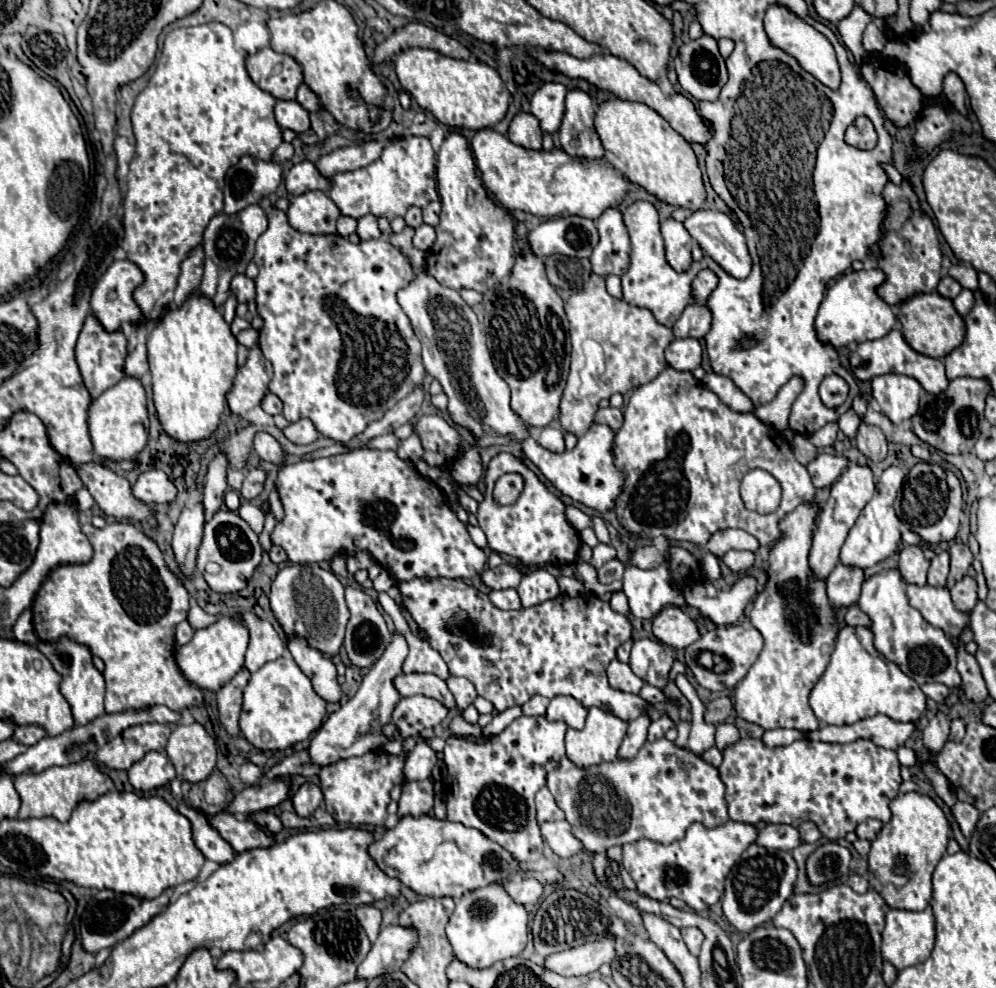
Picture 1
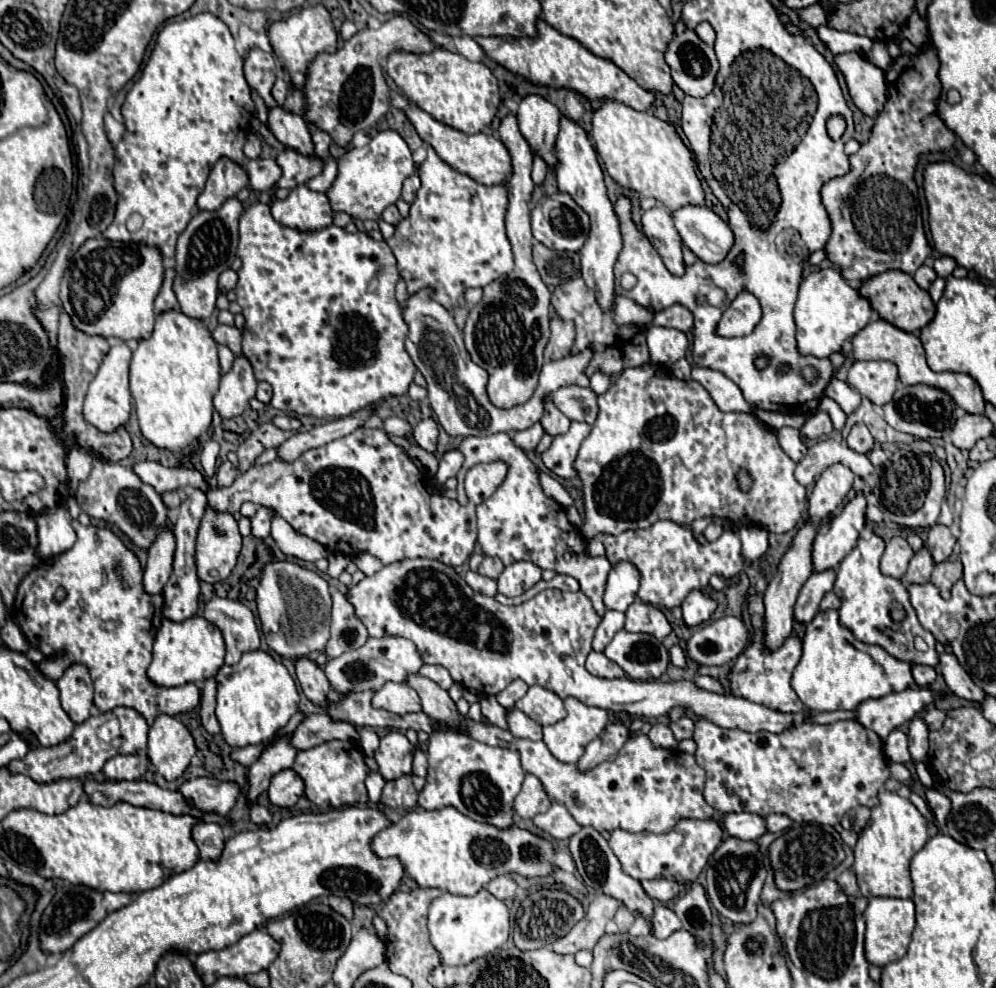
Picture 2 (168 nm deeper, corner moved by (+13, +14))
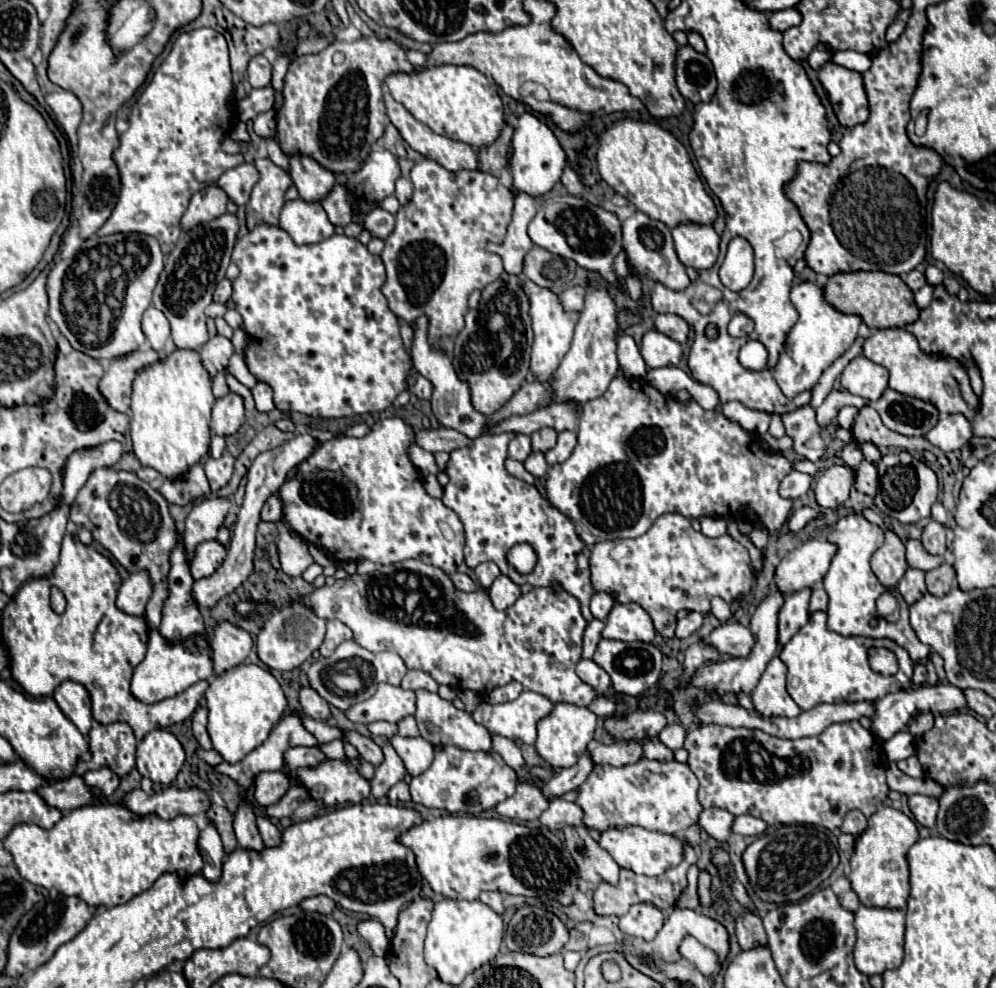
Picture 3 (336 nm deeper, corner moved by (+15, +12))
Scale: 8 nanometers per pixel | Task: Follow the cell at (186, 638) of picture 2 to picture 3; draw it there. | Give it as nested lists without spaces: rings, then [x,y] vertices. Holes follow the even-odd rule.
[[[151,630],[147,654],[145,654],[143,662],[137,664],[133,670],[131,694],[145,704],[155,704],[165,698],[173,698],[173,696],[181,694],[185,688],[189,688],[191,684],[195,684],[199,680],[209,678],[211,674],[213,674],[213,660],[207,650],[207,640],[203,636],[171,646],[163,640],[163,636],[157,630]]]

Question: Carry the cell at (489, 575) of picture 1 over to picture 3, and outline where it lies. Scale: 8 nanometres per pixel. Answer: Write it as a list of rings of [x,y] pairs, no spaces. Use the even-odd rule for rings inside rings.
[[[483,562],[473,572],[475,572],[475,578],[479,580],[479,584],[483,588],[489,588],[493,584],[493,580],[499,576],[499,568],[493,562]]]

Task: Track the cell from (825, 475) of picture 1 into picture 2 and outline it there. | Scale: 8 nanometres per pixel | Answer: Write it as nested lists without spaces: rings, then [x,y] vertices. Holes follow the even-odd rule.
[[[823,440],[817,442],[815,446],[809,448],[807,456],[797,464],[795,468],[795,478],[807,486],[811,484],[825,468],[829,468],[831,464],[845,464],[849,466],[857,476],[867,478],[875,472],[875,468],[871,466],[871,462],[867,460],[865,454],[857,454],[855,450],[851,450],[847,444],[843,442],[835,442],[835,440]]]

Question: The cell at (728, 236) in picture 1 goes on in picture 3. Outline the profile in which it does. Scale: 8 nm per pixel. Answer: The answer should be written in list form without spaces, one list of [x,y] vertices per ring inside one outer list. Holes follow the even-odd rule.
[[[679,224],[673,228],[675,252],[683,266],[691,266],[695,270],[711,268],[719,254],[719,236],[713,226],[699,224]]]

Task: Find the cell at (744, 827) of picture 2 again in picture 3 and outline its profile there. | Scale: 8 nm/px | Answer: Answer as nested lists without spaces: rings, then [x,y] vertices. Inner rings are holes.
[[[707,808],[699,814],[699,826],[717,842],[725,842],[729,838],[729,824],[733,824],[733,816],[723,808]]]

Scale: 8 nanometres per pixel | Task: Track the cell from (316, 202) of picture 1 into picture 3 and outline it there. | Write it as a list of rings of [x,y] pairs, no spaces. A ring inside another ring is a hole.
[[[301,198],[291,200],[281,210],[279,226],[293,238],[295,244],[317,244],[333,236],[333,224],[329,222],[321,204],[309,204]]]

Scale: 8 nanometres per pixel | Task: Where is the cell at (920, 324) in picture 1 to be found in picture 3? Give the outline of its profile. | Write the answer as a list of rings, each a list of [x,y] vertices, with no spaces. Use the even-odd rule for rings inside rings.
[[[837,272],[829,276],[823,286],[825,300],[843,314],[857,314],[871,330],[881,328],[899,328],[911,324],[919,316],[919,308],[913,300],[913,292],[907,284],[887,272]]]

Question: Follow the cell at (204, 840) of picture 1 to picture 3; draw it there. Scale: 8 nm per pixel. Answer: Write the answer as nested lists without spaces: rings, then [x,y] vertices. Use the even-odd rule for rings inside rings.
[[[211,824],[199,834],[199,852],[205,862],[203,878],[207,878],[209,882],[217,882],[221,878],[221,866],[225,860],[225,852],[223,852],[221,838]]]

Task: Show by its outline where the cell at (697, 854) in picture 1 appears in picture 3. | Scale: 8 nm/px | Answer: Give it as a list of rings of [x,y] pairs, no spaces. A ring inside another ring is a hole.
[[[609,826],[607,830],[601,832],[599,846],[607,850],[621,868],[629,868],[635,874],[643,874],[643,876],[661,876],[665,870],[677,866],[683,860],[683,840],[681,838],[673,834],[651,832],[639,826],[625,826],[625,828]]]

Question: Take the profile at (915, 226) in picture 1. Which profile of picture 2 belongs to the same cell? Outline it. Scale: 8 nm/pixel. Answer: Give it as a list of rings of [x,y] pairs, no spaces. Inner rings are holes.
[[[931,44],[925,46],[917,56],[899,56],[897,60],[893,60],[891,68],[887,70],[887,84],[889,100],[885,102],[883,112],[877,116],[869,142],[861,144],[859,152],[849,156],[851,172],[833,178],[831,182],[827,182],[827,186],[823,186],[823,204],[833,222],[833,234],[825,250],[829,254],[829,260],[841,268],[843,278],[847,278],[847,282],[855,288],[863,286],[863,282],[887,270],[903,270],[907,274],[913,274],[931,254],[929,242],[923,232],[913,172],[921,152],[949,150],[957,138],[955,132],[949,130],[937,114],[943,88],[939,80],[939,58]]]

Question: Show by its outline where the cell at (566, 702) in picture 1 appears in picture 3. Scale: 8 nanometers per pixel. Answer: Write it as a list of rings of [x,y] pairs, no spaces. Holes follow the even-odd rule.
[[[523,690],[517,700],[503,704],[481,702],[473,712],[473,720],[483,724],[491,734],[505,736],[509,740],[521,740],[535,744],[537,722],[553,710],[553,702],[537,692]]]

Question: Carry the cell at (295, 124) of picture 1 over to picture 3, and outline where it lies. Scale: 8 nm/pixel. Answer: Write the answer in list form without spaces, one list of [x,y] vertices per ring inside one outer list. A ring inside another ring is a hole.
[[[291,156],[291,180],[305,202],[321,202],[335,186],[335,176],[307,156]]]

